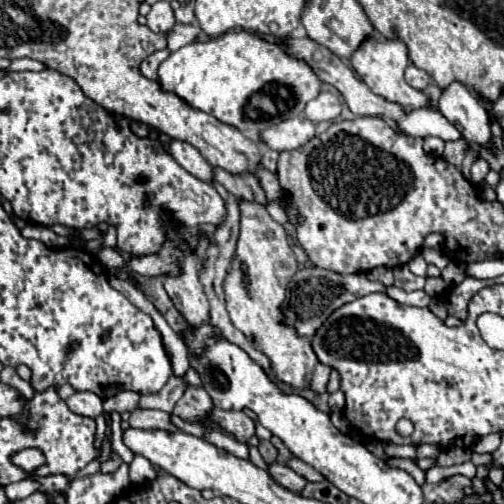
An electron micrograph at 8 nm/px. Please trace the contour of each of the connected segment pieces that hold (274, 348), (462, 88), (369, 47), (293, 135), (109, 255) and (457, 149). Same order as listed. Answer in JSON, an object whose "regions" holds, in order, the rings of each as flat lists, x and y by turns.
{"regions":[[[238,201,240,205,240,235,236,243,236,253,232,267,224,279,224,297,226,309,236,329,252,339,254,347,264,351,270,361,276,377,294,387,308,387,314,365,318,363,310,339,294,335,292,327,282,325,282,299,286,287,298,269,294,253,286,241,286,233,280,223,276,223,264,205,256,201]],[[454,81,446,89,442,89,442,95,438,99,438,111,466,135,470,143,488,145,490,143,490,121,486,115,486,109,482,103,478,103,478,97,462,83]],[[368,37,362,41,362,45,352,53,350,57,354,71,360,75,360,79,380,97,390,99,394,103,402,103,404,107,424,107,428,97,418,91,412,89,406,81,404,81,404,69,408,65,408,51,404,41,400,39,378,39,378,37]],[[306,117,286,119,274,127,268,127,260,133,260,139,274,151,290,151,302,147,316,135,314,121]],[[112,247,100,249,100,251,98,251,98,259,100,259,108,269,112,269,112,267,124,267,124,265,126,265,124,259,120,257,120,253,118,253,116,249,112,249]],[[446,143,446,149,444,149,444,159,456,167,462,165,462,159,464,159,464,151,462,151,462,143]]]}

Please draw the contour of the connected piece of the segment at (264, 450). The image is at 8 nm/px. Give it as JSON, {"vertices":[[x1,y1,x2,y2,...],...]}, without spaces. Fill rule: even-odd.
{"vertices":[[260,441,258,449,260,449,260,455,264,457,264,461,266,461,268,465,272,465,272,463,276,461,276,457,278,457,278,449,276,449,270,441]]}

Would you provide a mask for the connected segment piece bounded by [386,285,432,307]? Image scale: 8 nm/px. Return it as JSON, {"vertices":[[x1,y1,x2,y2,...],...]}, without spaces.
{"vertices":[[394,285,386,287,386,293,388,293,394,301,398,301,398,303,402,303,402,305,428,307,428,303,432,301,432,297,430,297,430,295,426,295,424,291,410,291,410,293,406,293,406,291,402,291,402,289,394,287]]}

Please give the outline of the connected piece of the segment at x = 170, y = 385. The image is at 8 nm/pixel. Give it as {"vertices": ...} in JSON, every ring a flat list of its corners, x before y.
{"vertices":[[188,371,184,377,170,377,168,383,158,393,142,395,138,407,140,409,160,409,160,411,172,413,176,401,184,395,184,389,188,385,200,385,198,375,194,375,194,371]]}

